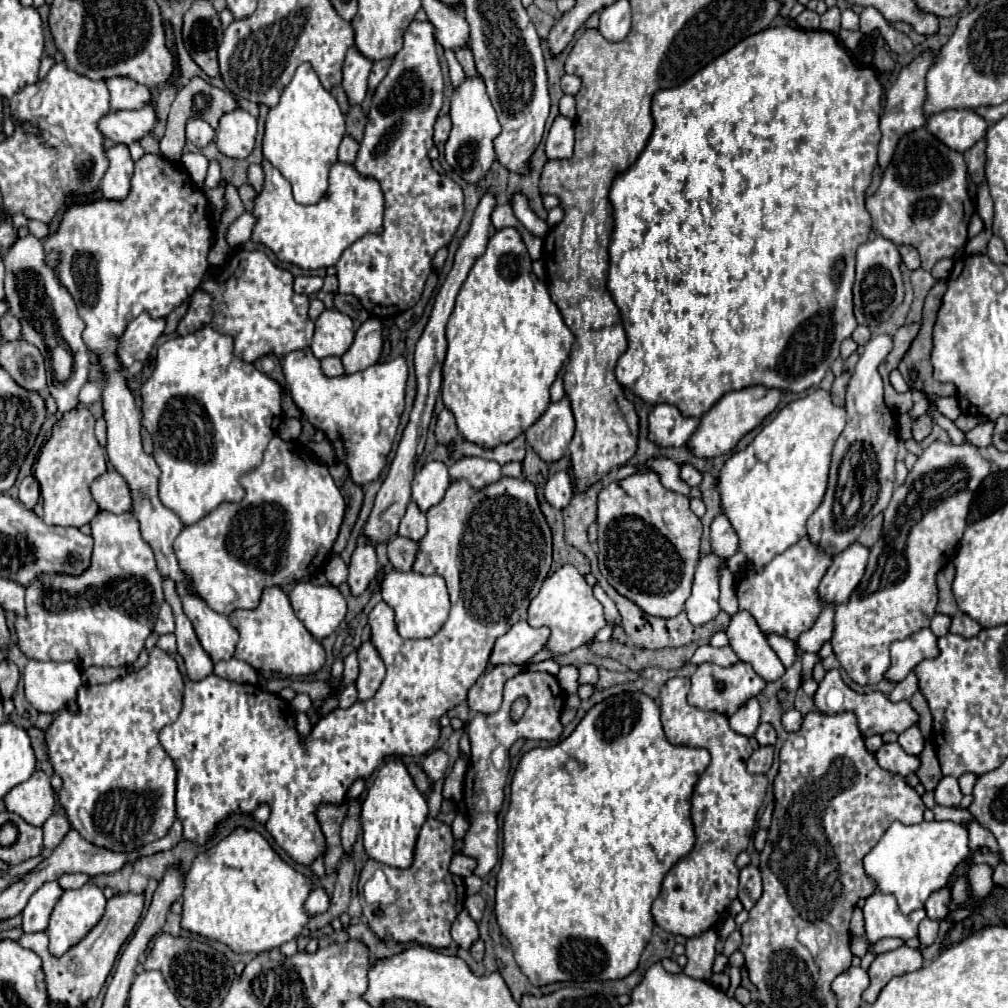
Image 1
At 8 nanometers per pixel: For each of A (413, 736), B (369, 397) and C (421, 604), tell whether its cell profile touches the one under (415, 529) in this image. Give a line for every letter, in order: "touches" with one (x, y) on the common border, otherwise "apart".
A: touches (426, 527)
B: apart
C: apart

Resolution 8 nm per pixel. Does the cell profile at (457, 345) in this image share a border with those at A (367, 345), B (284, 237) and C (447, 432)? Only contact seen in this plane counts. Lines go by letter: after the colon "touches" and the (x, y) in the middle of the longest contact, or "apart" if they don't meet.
A: apart
B: apart
C: touches (454, 420)

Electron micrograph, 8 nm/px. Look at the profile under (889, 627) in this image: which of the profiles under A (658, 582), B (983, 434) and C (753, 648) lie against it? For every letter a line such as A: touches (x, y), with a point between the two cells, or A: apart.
A: apart
B: touches (973, 445)
C: apart

